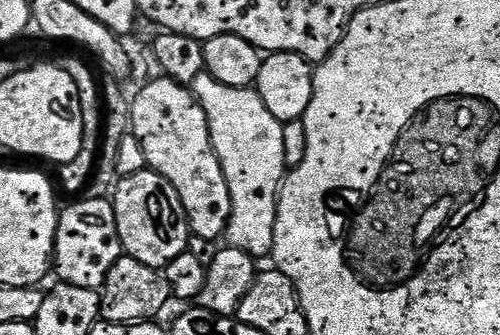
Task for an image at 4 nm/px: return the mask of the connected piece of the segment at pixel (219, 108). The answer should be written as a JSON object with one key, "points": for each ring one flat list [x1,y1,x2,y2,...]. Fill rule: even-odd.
{"points":[[207,73,195,77,193,96,203,105,215,153,231,189,231,217,225,230,230,247,243,249,249,255,268,256,273,250,277,197,285,181,287,168,283,157,283,124,271,117,256,90,228,87]]}

